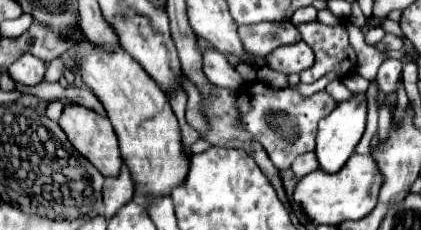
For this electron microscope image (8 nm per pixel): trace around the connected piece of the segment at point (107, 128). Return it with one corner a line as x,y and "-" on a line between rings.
68,103
68,105
64,105
64,111
62,111
62,117
58,119
58,125
68,135
68,141
72,143
72,147
80,155
84,155
104,177
112,177
120,171
122,157
120,157
120,149
118,149
118,139
116,139
116,133
112,131
108,117
100,117
96,111
92,111
88,107

